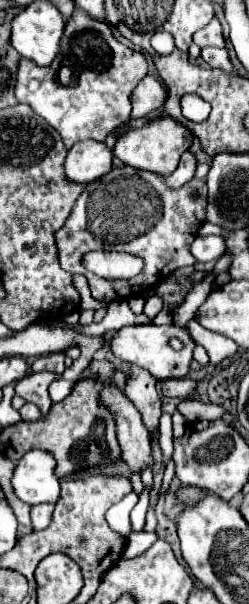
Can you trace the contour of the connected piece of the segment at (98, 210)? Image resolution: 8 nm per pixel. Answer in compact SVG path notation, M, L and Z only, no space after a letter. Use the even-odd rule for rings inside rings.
M130 165L112 167L104 177L84 187L68 221L54 233L60 267L72 275L84 275L94 299L110 303L116 299L142 297L176 269L196 263L190 255L190 241L194 241L194 237L198 235L198 227L206 221L206 205L206 179L192 179L180 189L170 189L166 185L166 179L156 173L142 171ZM194 189L200 193L198 199L190 197ZM98 249L132 253L144 259L144 269L140 275L128 281L100 279L86 271L80 263L84 253Z

